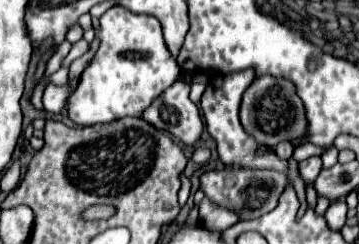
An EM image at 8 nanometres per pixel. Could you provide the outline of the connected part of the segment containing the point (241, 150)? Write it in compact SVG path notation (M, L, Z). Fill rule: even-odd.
M247 69L247 71L237 71L235 75L215 75L211 77L211 81L205 87L205 93L201 97L201 111L205 117L205 125L209 135L215 139L217 143L217 153L219 159L223 163L235 163L235 165L243 165L243 167L255 167L255 169L275 169L275 171L285 171L287 173L287 161L277 157L275 153L269 155L259 155L257 149L261 147L255 139L251 139L251 135L245 133L245 129L239 123L239 105L241 105L241 95L243 91L251 85L251 81L255 79L255 71Z

